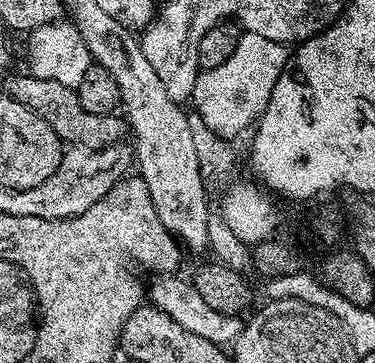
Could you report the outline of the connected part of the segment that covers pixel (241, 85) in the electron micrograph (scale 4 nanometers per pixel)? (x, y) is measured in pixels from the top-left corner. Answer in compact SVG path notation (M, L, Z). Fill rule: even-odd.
M252 33L242 34L235 53L231 57L227 57L227 61L223 61L223 65L210 71L201 71L194 78L191 103L197 106L199 123L217 134L219 138L232 141L237 139L236 135L240 131L247 130L249 126L250 130L267 109L269 98L277 89L277 80L282 78L283 72L286 70L285 51L287 51L287 47L284 43L276 43Z

